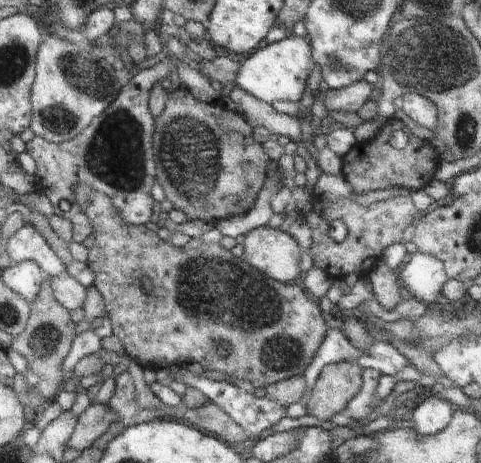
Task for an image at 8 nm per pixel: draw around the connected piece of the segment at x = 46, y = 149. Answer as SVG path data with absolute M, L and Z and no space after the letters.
M170 56L173 61L164 60L132 76L128 84L120 90L119 97L76 138L57 144L35 136L25 143L27 153L37 163L33 180L36 191L50 199L56 216L70 220L71 223L74 217L77 217L78 209L72 199L66 199L66 189L72 189L76 184L82 183L106 194L126 223L145 226L150 221L154 207L150 189L156 181L156 169L152 151L154 117L151 109L148 109L148 93L151 93L156 82L166 82L171 73L177 72L174 60L182 58Z

